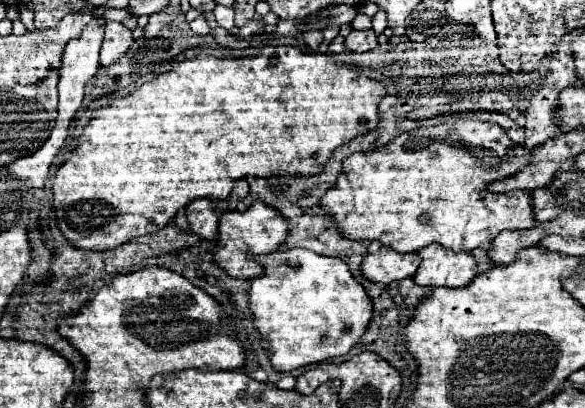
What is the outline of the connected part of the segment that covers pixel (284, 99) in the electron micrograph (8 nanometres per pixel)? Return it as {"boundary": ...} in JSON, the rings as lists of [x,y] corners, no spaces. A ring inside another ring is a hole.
{"boundary":[[[274,47],[280,49],[278,53],[262,53],[258,57],[244,57],[244,59],[218,59],[212,55],[196,55],[192,59],[184,59],[168,73],[162,73],[154,77],[152,81],[136,87],[130,95],[122,99],[114,99],[106,107],[100,107],[92,113],[90,123],[84,127],[82,137],[78,139],[78,145],[68,161],[60,165],[54,177],[52,185],[52,205],[56,213],[56,227],[62,231],[62,235],[68,239],[68,243],[76,249],[92,249],[92,251],[106,251],[116,249],[118,245],[142,237],[154,231],[160,231],[168,225],[168,221],[178,213],[178,209],[186,207],[192,199],[208,197],[208,199],[226,199],[232,191],[232,181],[238,181],[242,177],[266,177],[274,171],[288,171],[292,175],[300,177],[312,177],[318,175],[328,157],[334,153],[334,149],[358,135],[364,135],[372,125],[378,125],[378,103],[386,95],[384,83],[368,79],[366,75],[358,75],[346,67],[338,67],[330,57],[326,55],[312,55],[304,53],[298,47]]]}

